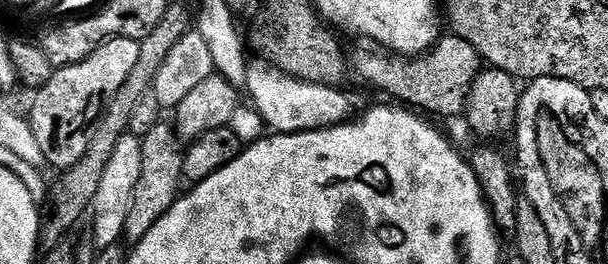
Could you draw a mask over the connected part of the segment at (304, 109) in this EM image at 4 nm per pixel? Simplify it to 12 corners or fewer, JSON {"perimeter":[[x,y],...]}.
{"perimeter":[[259,59],[250,104],[276,134],[346,122],[342,88],[312,85]]}

